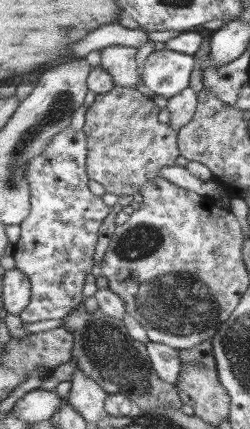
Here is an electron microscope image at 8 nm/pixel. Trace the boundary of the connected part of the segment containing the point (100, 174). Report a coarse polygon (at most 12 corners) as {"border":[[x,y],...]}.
{"border":[[115,86],[86,111],[88,175],[144,193],[181,156],[153,99]]}

